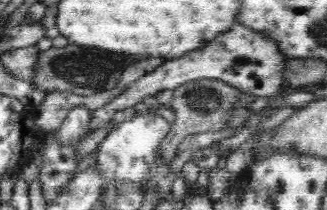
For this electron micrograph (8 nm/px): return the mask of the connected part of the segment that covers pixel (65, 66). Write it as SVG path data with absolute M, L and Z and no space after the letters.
M69 42L65 47L51 46L48 50L39 51L33 67L33 83L36 88L47 93L70 91L74 95L94 95L112 89L126 67L134 63L134 59L138 58L124 53L111 53L96 47L79 46L74 42Z

